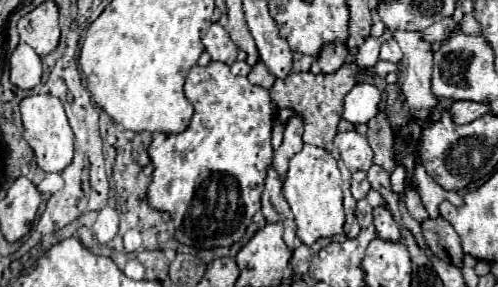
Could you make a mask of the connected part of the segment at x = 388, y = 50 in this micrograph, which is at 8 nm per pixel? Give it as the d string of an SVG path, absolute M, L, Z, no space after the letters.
M394 39L382 43L382 47L380 47L380 59L390 61L390 63L398 63L402 59L402 51L400 51L400 47L398 47L398 43Z

